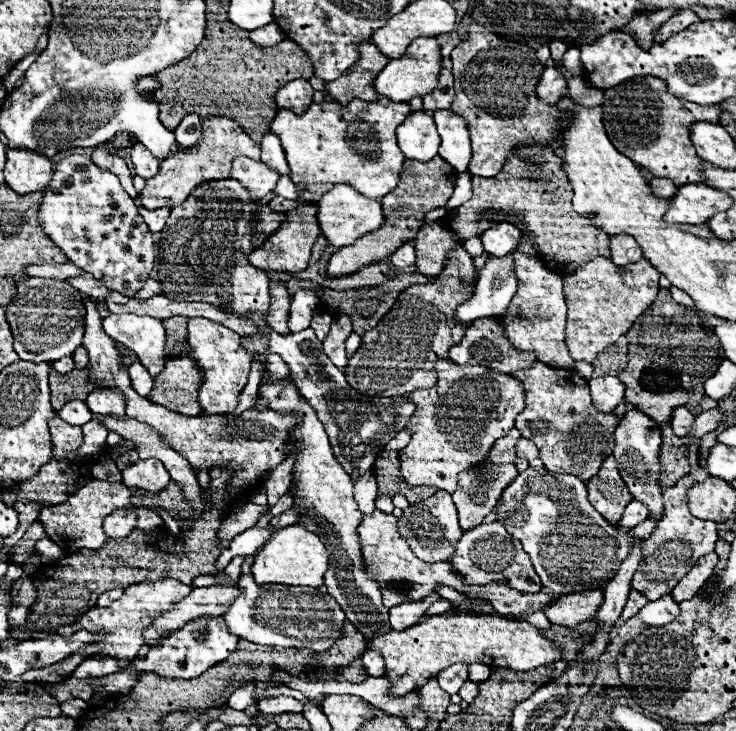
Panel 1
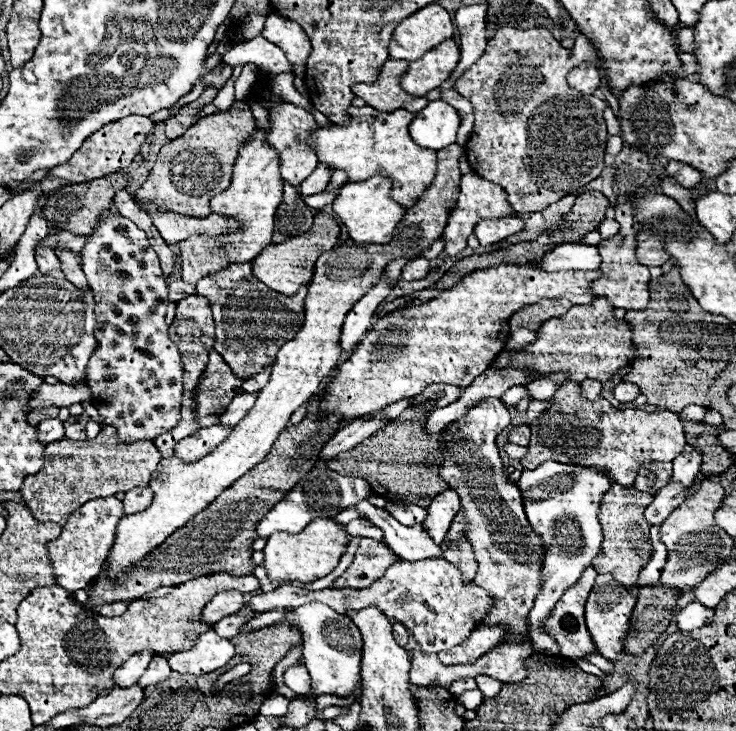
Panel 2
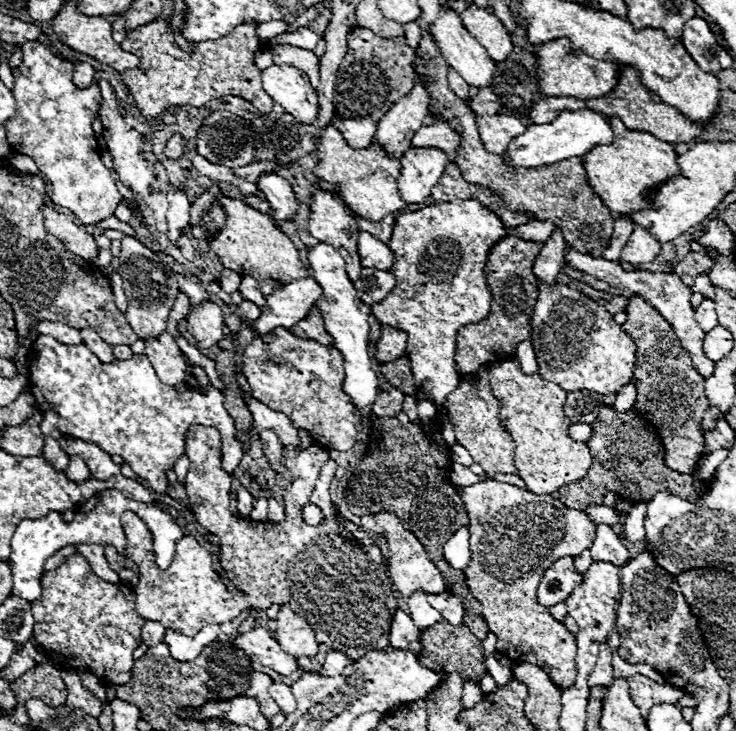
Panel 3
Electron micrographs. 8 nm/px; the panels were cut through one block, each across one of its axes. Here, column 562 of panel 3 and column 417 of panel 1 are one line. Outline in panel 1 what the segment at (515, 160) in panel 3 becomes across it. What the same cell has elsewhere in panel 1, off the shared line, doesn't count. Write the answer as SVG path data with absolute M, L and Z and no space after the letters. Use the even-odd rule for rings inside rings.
M426 110L412 112L396 130L398 146L408 160L428 162L438 154L440 134L436 130L432 114Z

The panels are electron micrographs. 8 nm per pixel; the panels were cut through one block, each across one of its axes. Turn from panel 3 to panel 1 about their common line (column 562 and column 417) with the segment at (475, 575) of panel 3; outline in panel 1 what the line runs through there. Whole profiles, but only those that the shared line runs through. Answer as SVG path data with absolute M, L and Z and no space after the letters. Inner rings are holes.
M438 490L434 496L406 508L398 520L398 532L404 536L404 540L408 540L412 552L416 552L420 560L446 562L454 552L456 540L460 540L462 536L458 516L456 516L456 506L450 494L444 490ZM460 614L460 616L432 616L422 624L408 628L406 632L388 632L370 640L370 648L378 650L386 660L386 678L392 680L392 692L402 696L424 686L430 678L436 678L438 672L456 664L486 664L510 668L516 672L528 672L536 666L552 664L562 660L560 648L542 636L542 632L528 624L508 620L504 616L492 614Z

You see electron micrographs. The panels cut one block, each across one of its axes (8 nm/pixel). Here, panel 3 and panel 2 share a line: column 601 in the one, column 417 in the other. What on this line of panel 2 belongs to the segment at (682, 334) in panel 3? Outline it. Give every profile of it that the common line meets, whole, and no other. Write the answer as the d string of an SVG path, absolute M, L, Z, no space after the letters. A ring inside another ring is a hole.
M414 258L414 260L408 260L402 268L402 280L420 280L424 278L426 274L430 272L430 266L428 266L428 260L426 258Z

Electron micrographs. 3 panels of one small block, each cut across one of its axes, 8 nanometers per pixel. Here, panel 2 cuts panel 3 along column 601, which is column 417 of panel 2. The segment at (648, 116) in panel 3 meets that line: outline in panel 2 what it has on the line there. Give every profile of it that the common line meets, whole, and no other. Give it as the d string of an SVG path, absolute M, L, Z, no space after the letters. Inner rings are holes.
M388 58L384 66L380 68L378 80L372 84L354 84L352 92L358 98L364 98L368 106L380 110L380 112L394 112L394 110L408 110L412 114L418 114L422 108L428 106L426 98L416 98L404 94L400 88L400 76L408 70L406 60L394 60Z

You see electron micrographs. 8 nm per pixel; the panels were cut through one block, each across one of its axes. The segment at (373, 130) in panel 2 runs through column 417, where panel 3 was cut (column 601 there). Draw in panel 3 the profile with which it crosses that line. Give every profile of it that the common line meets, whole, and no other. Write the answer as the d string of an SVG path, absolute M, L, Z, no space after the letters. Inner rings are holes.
M616 116L610 118L610 128L614 132L614 144L600 144L598 148L592 148L586 156L582 156L586 176L590 180L590 186L600 192L600 200L608 204L612 212L636 212L648 206L648 202L644 200L648 188L680 172L676 164L678 154L674 152L674 146L670 142L662 142L648 132L628 130Z

